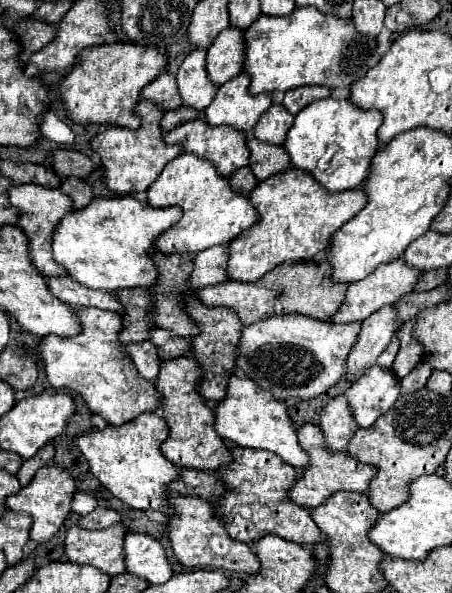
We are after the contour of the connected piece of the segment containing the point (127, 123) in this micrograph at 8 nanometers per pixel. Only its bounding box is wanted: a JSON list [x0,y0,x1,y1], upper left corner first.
[60,42,166,128]

